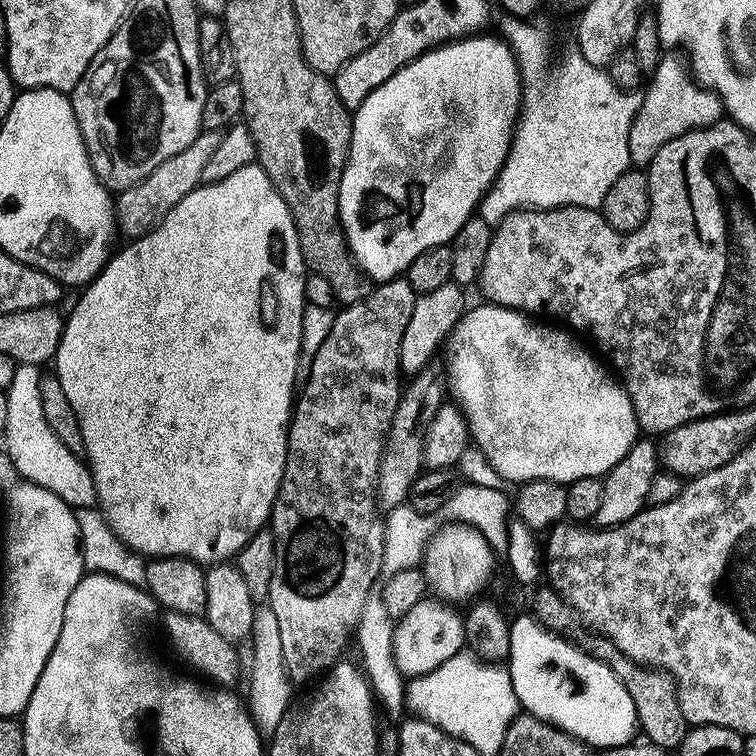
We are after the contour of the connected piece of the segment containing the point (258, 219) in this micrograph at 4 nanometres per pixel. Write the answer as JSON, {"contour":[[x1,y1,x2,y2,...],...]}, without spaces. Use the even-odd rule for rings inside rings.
{"contour":[[253,162,242,166,238,170,234,170,234,174,230,174,227,178,222,178,222,182,214,182,213,184,201,183,200,187,195,188,190,194,186,194,186,198,182,198,182,202,178,202,178,206,174,206,174,210,170,210,170,214,166,214,166,218,162,218,162,222,157,228,150,230,145,236,137,236,131,242,125,244,128,245,120,253,117,251,115,254,109,255,108,263,104,265,104,269,81,291,84,293,81,294,80,301,73,306,72,313,67,313,64,321,62,342,58,346,54,357,54,365,56,364,54,375,62,382,62,390,66,390,66,398,70,398,70,406,74,406,74,414,78,414,78,426,82,426,84,456,92,473,92,481,96,487,98,511,104,515,104,520,115,536,128,548,131,548,133,552,138,552,145,558,185,556,196,561,197,564,205,566,228,562,235,557,237,552,242,550,242,546,246,546,246,542,250,542,250,538,258,529,265,527,269,523,272,515,272,503,276,501,278,486,282,482,282,470,286,466,288,421,292,418,294,397,298,392,296,371,299,368,301,371,302,368,301,348,303,346,303,339,299,334,288,336,288,300,298,300,298,302,304,300,304,279,306,275,302,250,298,246,298,234,294,226,294,218,290,214,286,202,282,202,278,190,274,190,268,175,261,170,259,164],[240,169,244,172,256,172,256,176,240,176]]}

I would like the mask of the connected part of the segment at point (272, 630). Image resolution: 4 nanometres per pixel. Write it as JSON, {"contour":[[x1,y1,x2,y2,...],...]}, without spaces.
{"contour":[[267,606,257,607,256,617,254,618,254,626,250,637,250,645,252,644,252,673,248,676,248,696,246,695,246,707,256,723,261,733,271,734,276,731,276,727,282,722,282,718,287,716,290,711,288,703,292,700,292,691,294,685,288,679,288,671,284,665,282,658,282,641,278,631,278,618,274,618,274,610]]}

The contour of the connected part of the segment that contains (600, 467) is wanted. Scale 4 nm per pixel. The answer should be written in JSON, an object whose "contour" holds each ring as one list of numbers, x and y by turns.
{"contour":[[480,302,477,308,469,307,463,318,456,323,456,328,453,329,446,344,446,352,447,348,449,352,448,364,446,363,446,384,450,389,451,399,460,405,460,410,464,414,471,443,480,448,490,466,505,482,511,482,511,480,518,480,517,482,552,480,554,483,566,486,570,481,578,478,603,477,636,443,638,439,636,415,630,406,630,398,624,392,624,385,613,379,609,369,599,359,596,361,579,342,581,343,571,331,565,330,563,327,553,326,548,322,537,322,525,313,487,302]]}

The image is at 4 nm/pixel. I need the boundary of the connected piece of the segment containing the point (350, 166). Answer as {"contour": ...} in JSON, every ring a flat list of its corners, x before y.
{"contour":[[475,34,463,39,451,40,439,47,434,47,422,53,416,60,410,61,404,68,397,70,388,81,382,82,355,109,352,118,352,145,348,151,348,161,340,179,338,190,338,206,340,207,340,224,344,228,344,237,348,248,356,259,360,271,372,282,395,280,401,274,407,273,408,267,423,251,432,247,449,245,462,230,462,226,477,211,481,196,491,186,500,168,503,166,508,148,511,146,513,129,520,115,521,81,520,70,516,64,515,55,499,35]]}

